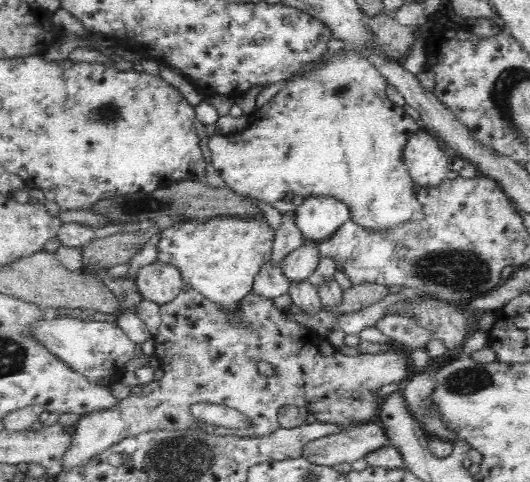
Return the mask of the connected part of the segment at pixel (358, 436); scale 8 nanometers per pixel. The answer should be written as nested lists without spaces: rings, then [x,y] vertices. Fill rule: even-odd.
[[[378,422],[367,423],[359,426],[347,428],[340,433],[334,435],[327,435],[326,437],[316,439],[309,442],[302,451],[302,456],[305,459],[316,463],[317,465],[335,466],[338,463],[353,463],[357,459],[365,459],[367,454],[373,453],[380,447],[389,443],[389,436],[387,436],[387,429],[383,428]]]

